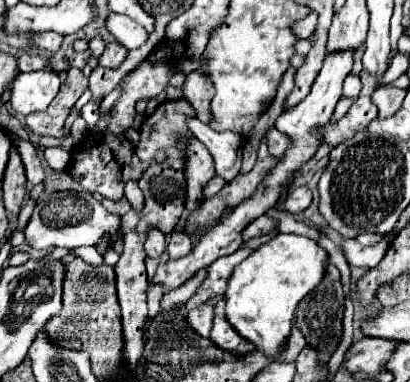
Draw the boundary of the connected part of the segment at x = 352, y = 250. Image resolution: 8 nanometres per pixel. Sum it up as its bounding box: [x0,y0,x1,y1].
[343,239,389,269]

